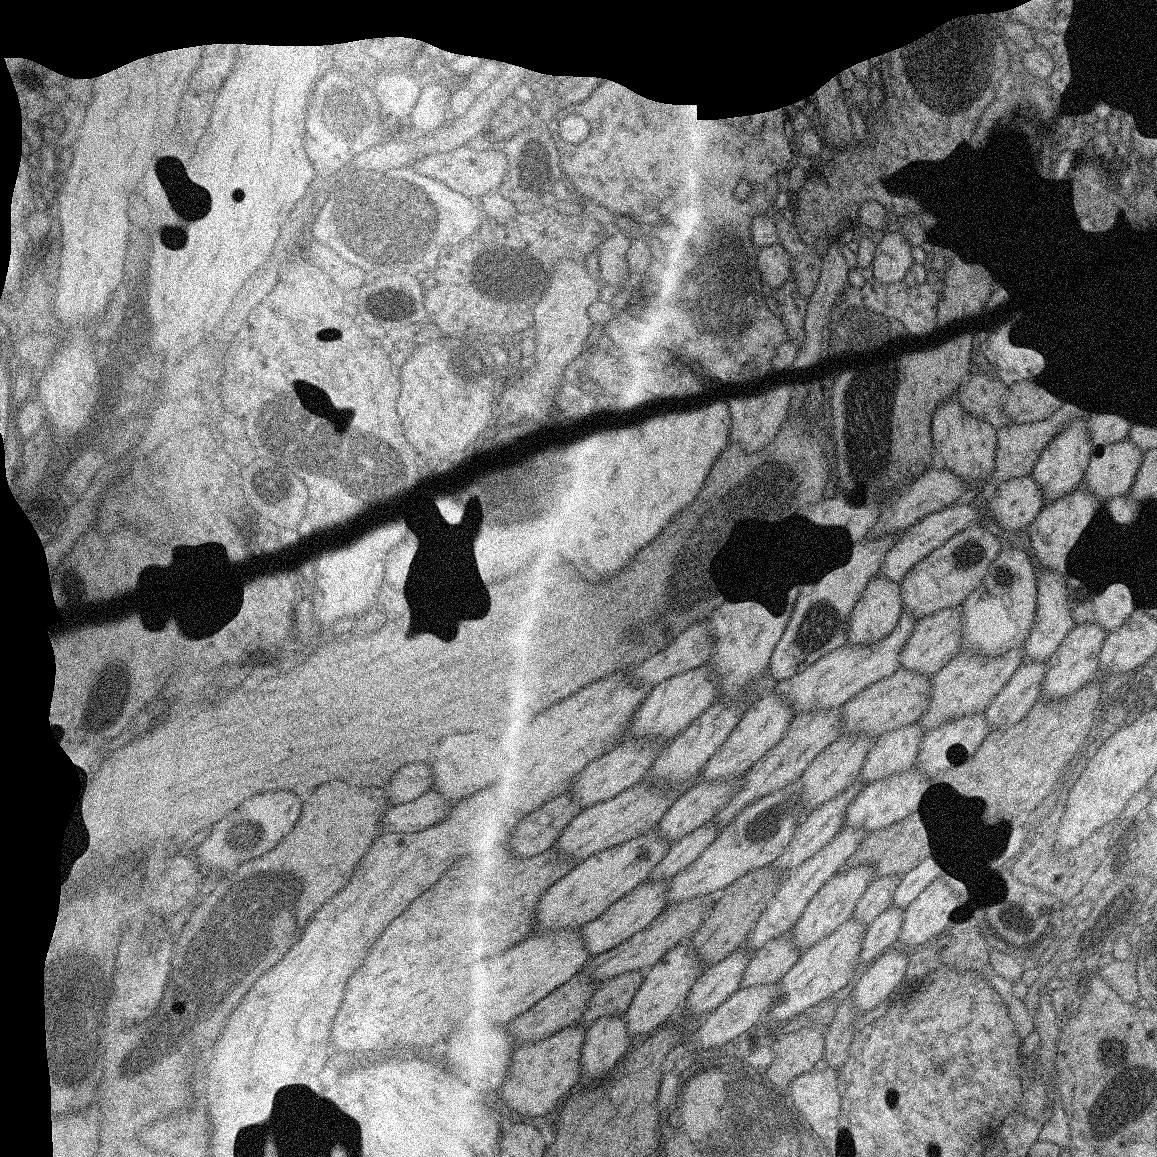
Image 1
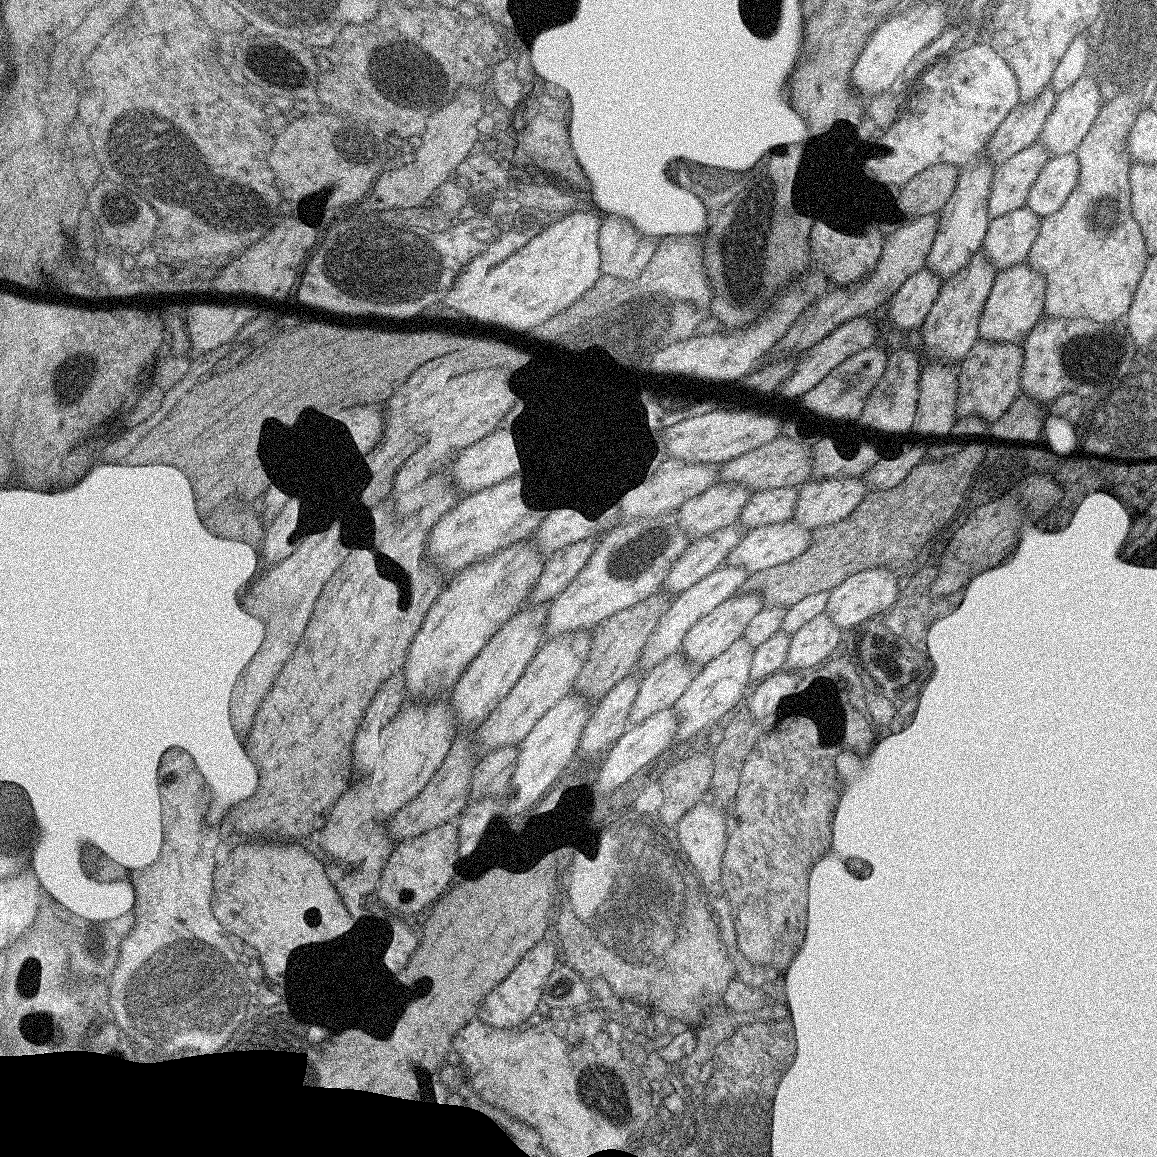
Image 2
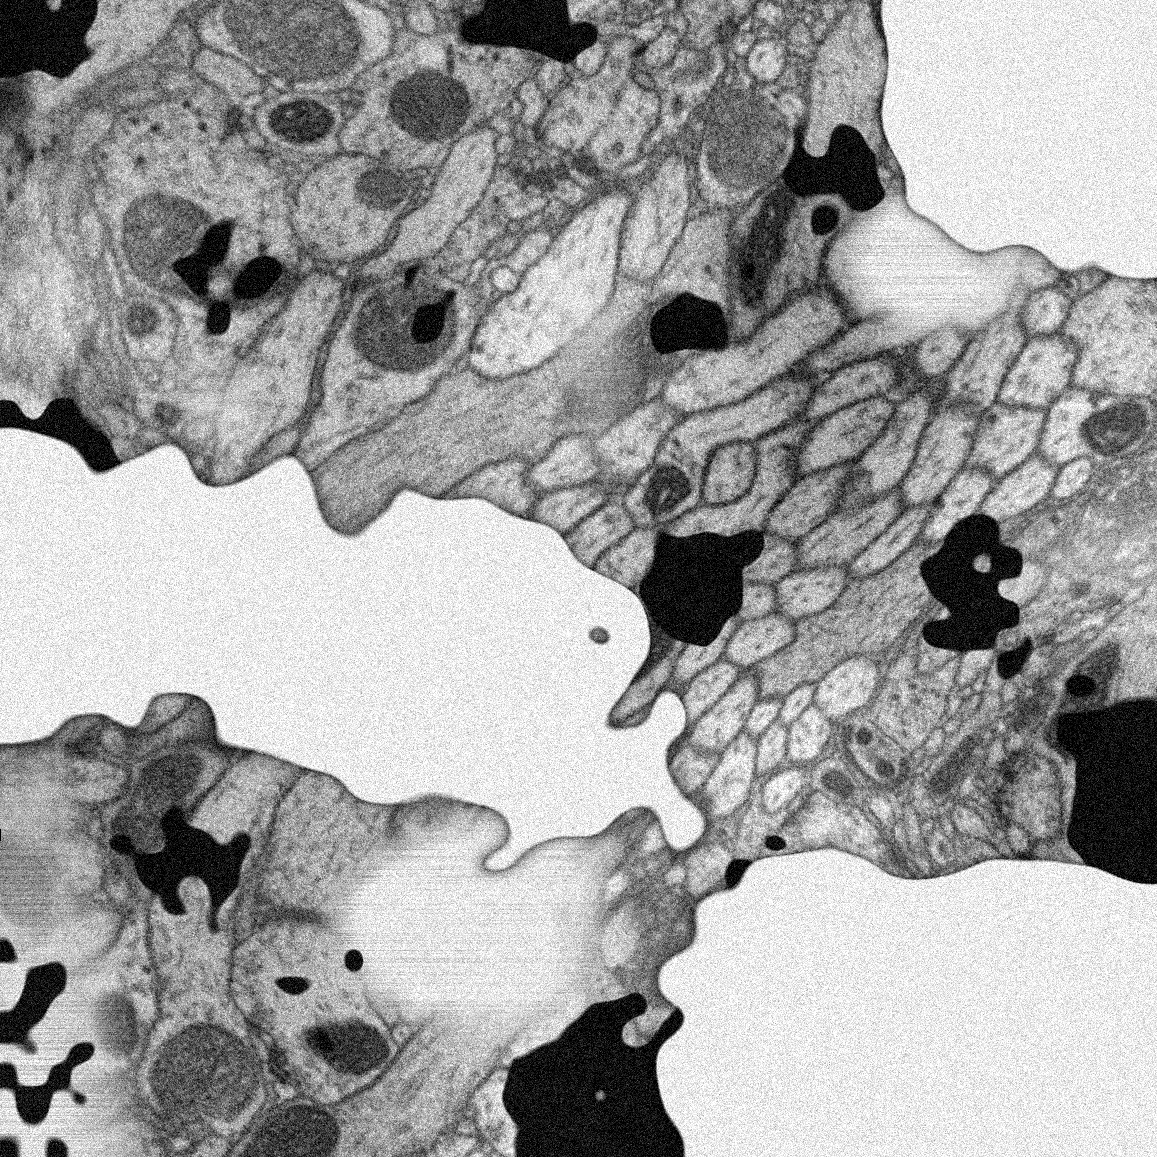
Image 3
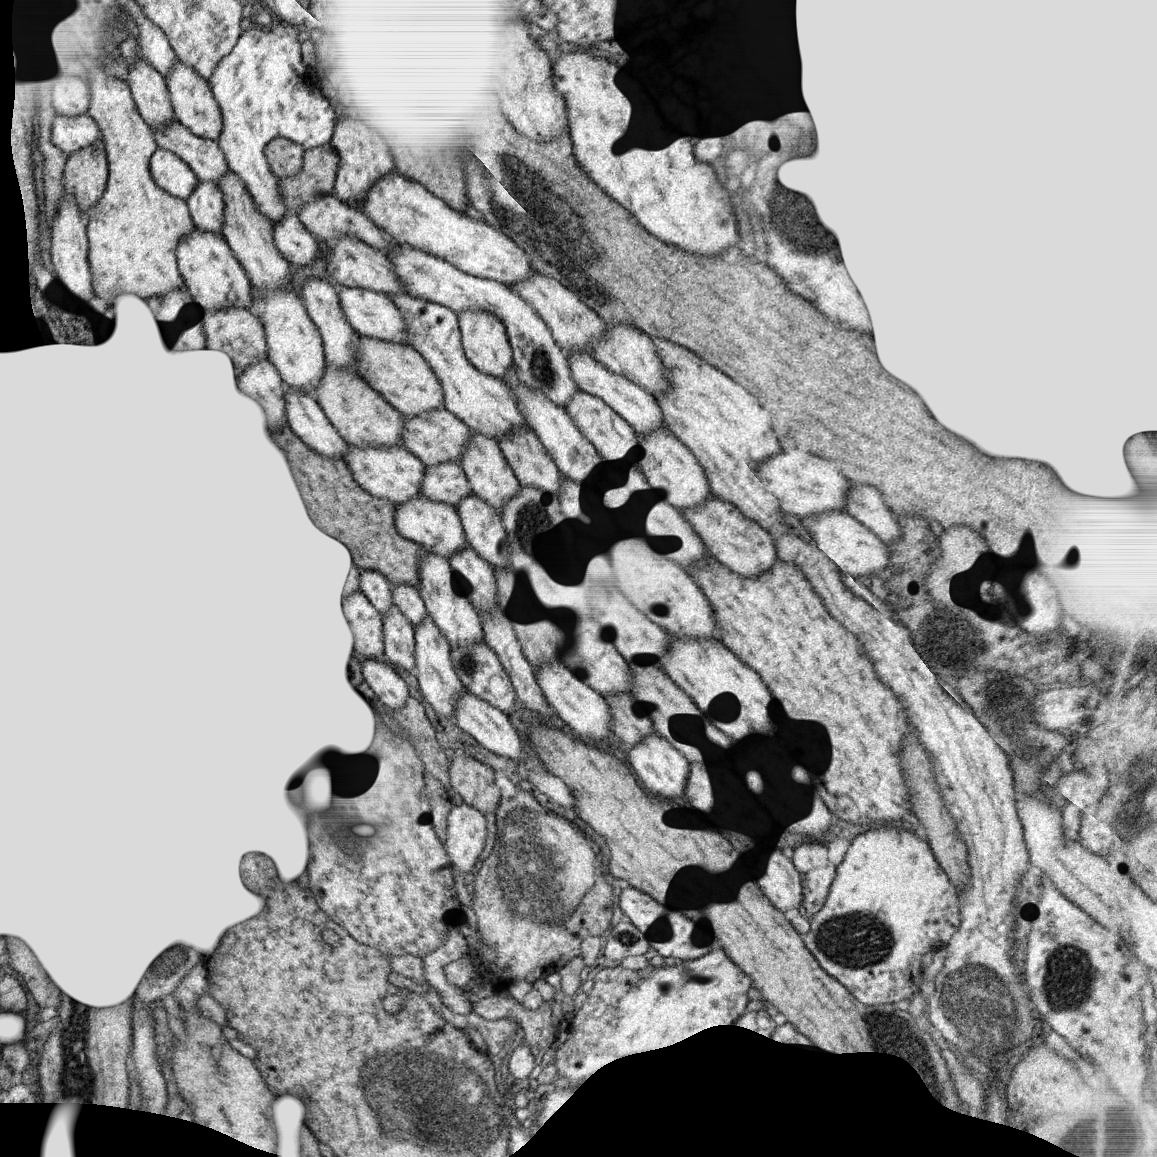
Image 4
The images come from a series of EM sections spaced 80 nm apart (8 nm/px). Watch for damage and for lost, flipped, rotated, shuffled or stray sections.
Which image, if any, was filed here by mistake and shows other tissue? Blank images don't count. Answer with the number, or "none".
none

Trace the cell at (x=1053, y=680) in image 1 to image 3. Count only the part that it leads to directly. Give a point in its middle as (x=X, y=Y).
(x=955, y=507)

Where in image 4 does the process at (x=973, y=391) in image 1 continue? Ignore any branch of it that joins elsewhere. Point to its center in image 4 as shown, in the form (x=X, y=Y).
(x=317, y=179)

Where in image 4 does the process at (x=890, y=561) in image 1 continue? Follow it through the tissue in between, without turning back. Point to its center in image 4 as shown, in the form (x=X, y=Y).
(x=350, y=262)

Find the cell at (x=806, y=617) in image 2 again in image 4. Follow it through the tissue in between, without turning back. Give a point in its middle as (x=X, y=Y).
(x=374, y=584)

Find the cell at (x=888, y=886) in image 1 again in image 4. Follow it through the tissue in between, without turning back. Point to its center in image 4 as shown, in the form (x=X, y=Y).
(x=406, y=598)

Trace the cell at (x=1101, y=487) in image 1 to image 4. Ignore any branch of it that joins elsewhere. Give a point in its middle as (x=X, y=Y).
(x=205, y=201)

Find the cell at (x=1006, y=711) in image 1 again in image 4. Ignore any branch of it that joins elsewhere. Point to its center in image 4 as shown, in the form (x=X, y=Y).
(x=307, y=420)

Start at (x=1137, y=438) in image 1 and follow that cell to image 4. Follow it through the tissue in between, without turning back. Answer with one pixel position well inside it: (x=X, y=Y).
(x=167, y=168)

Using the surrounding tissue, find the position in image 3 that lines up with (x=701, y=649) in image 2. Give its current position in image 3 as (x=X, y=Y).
(x=705, y=752)

